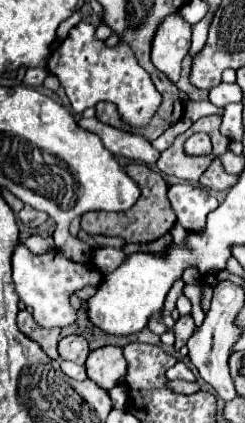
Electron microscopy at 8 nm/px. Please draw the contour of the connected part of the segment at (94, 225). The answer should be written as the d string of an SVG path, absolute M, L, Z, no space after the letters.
M129 164L127 174L139 184L141 188L141 198L137 200L135 206L129 208L125 214L117 212L87 212L81 220L81 228L85 232L93 234L103 234L103 236L123 236L127 242L153 242L159 236L167 234L173 224L175 224L175 212L171 208L171 202L167 198L167 184L161 178L161 174L153 172L145 164Z

